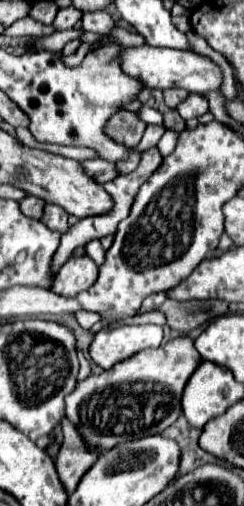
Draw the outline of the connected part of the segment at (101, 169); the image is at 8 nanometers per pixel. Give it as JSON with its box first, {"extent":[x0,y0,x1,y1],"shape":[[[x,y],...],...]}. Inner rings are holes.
{"extent":[81,160,119,184],"shape":[[[85,160],[85,162],[81,162],[81,166],[99,184],[105,184],[105,182],[113,180],[119,174],[117,166],[113,162],[107,162],[107,160]]]}

